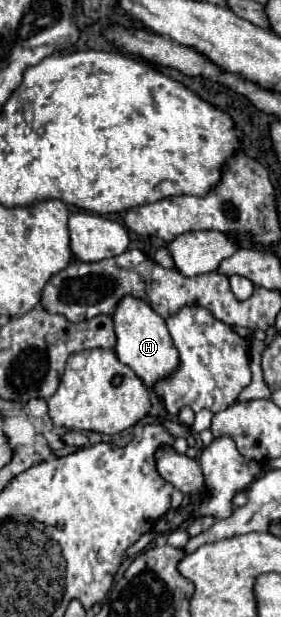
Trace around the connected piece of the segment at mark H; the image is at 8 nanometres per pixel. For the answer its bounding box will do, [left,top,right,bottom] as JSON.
[113,296,179,388]

